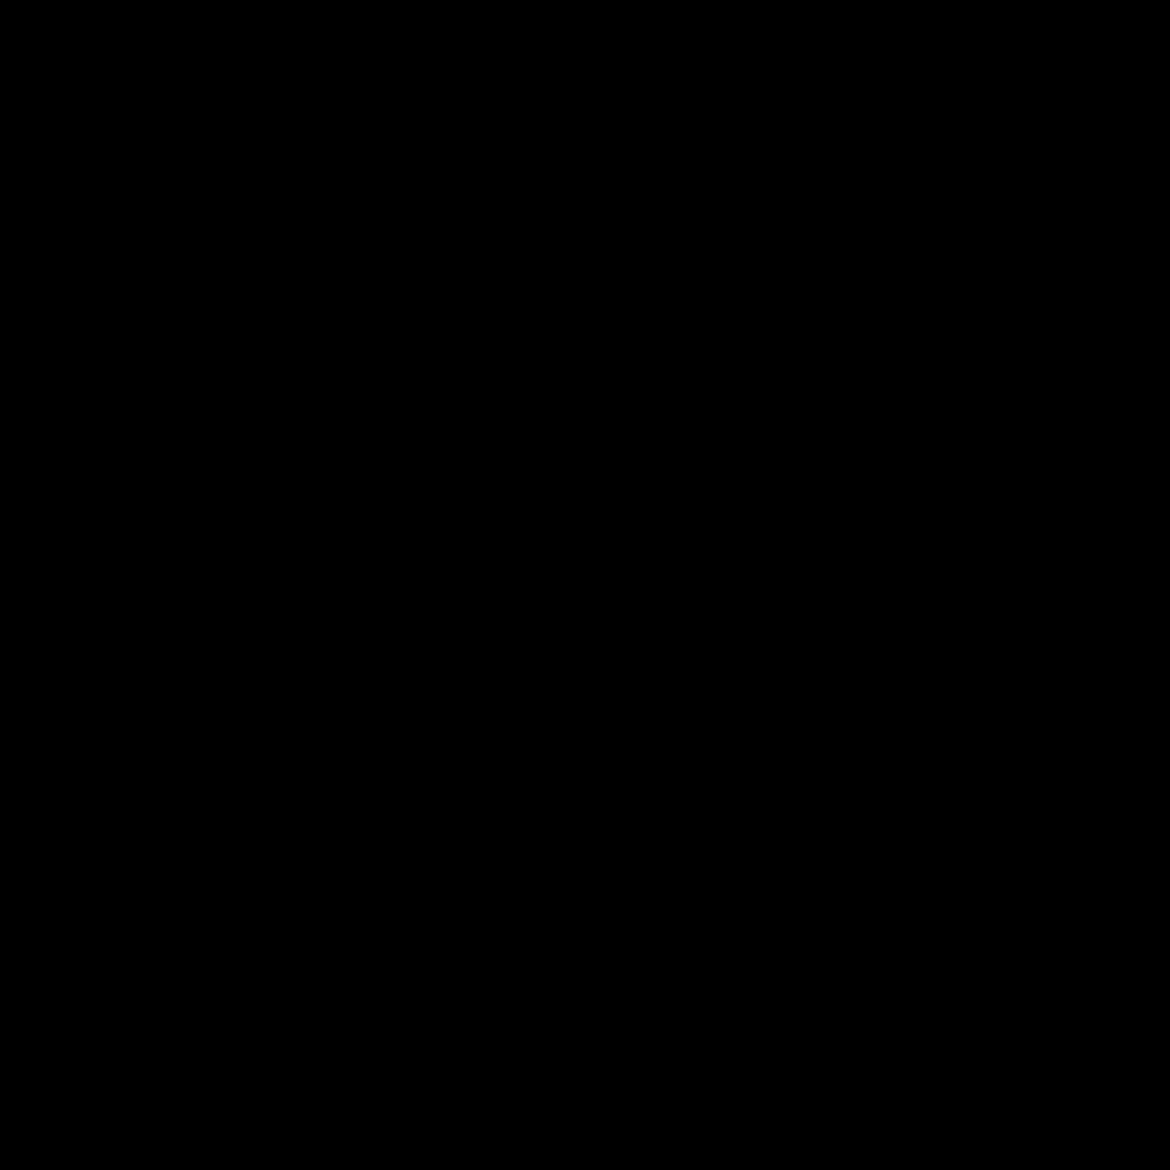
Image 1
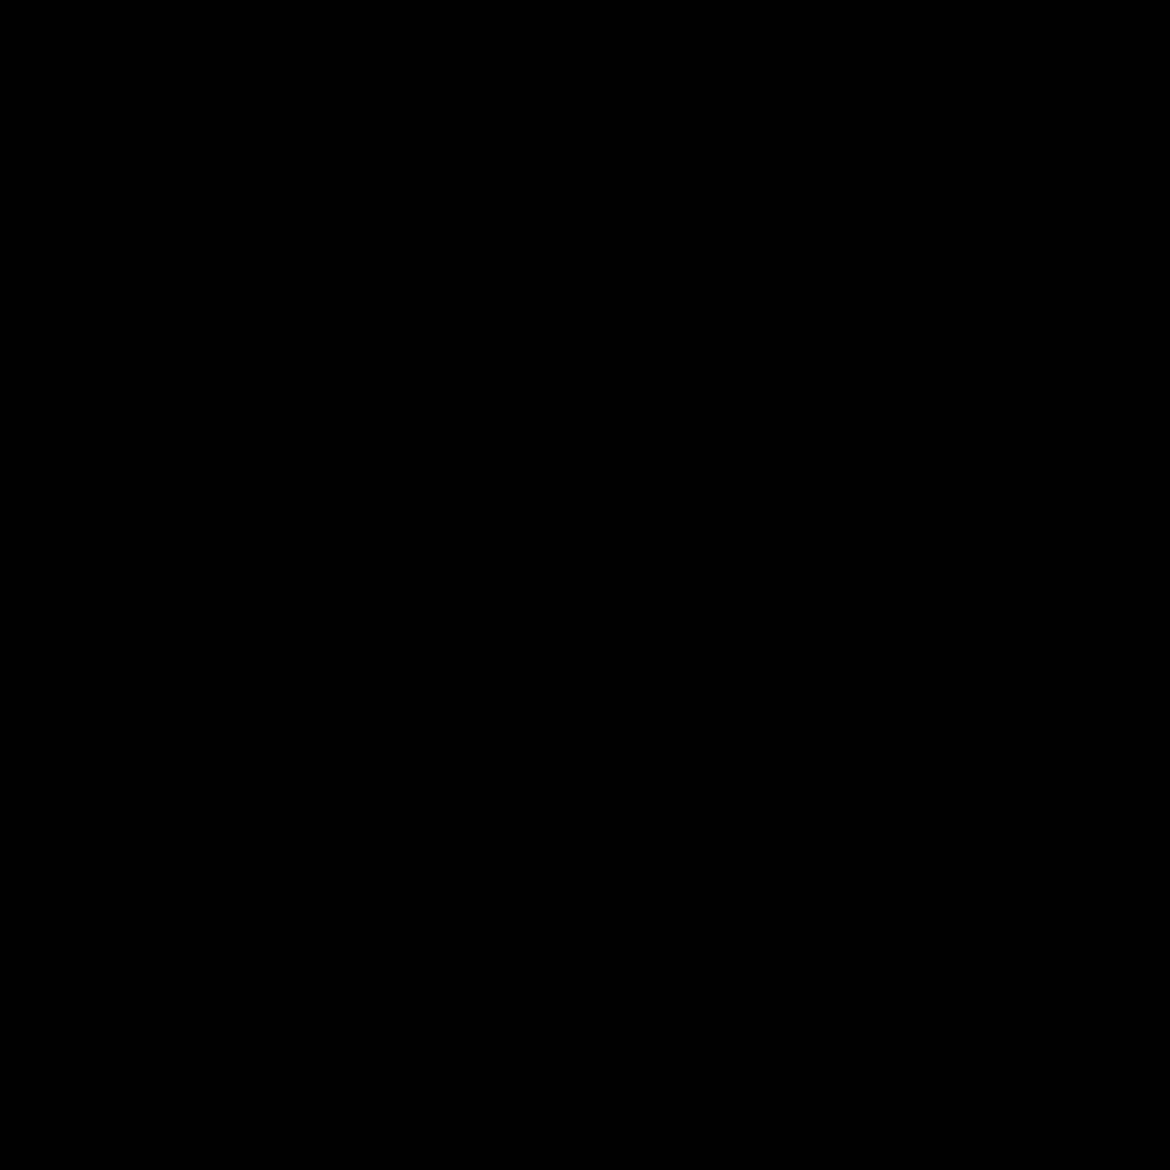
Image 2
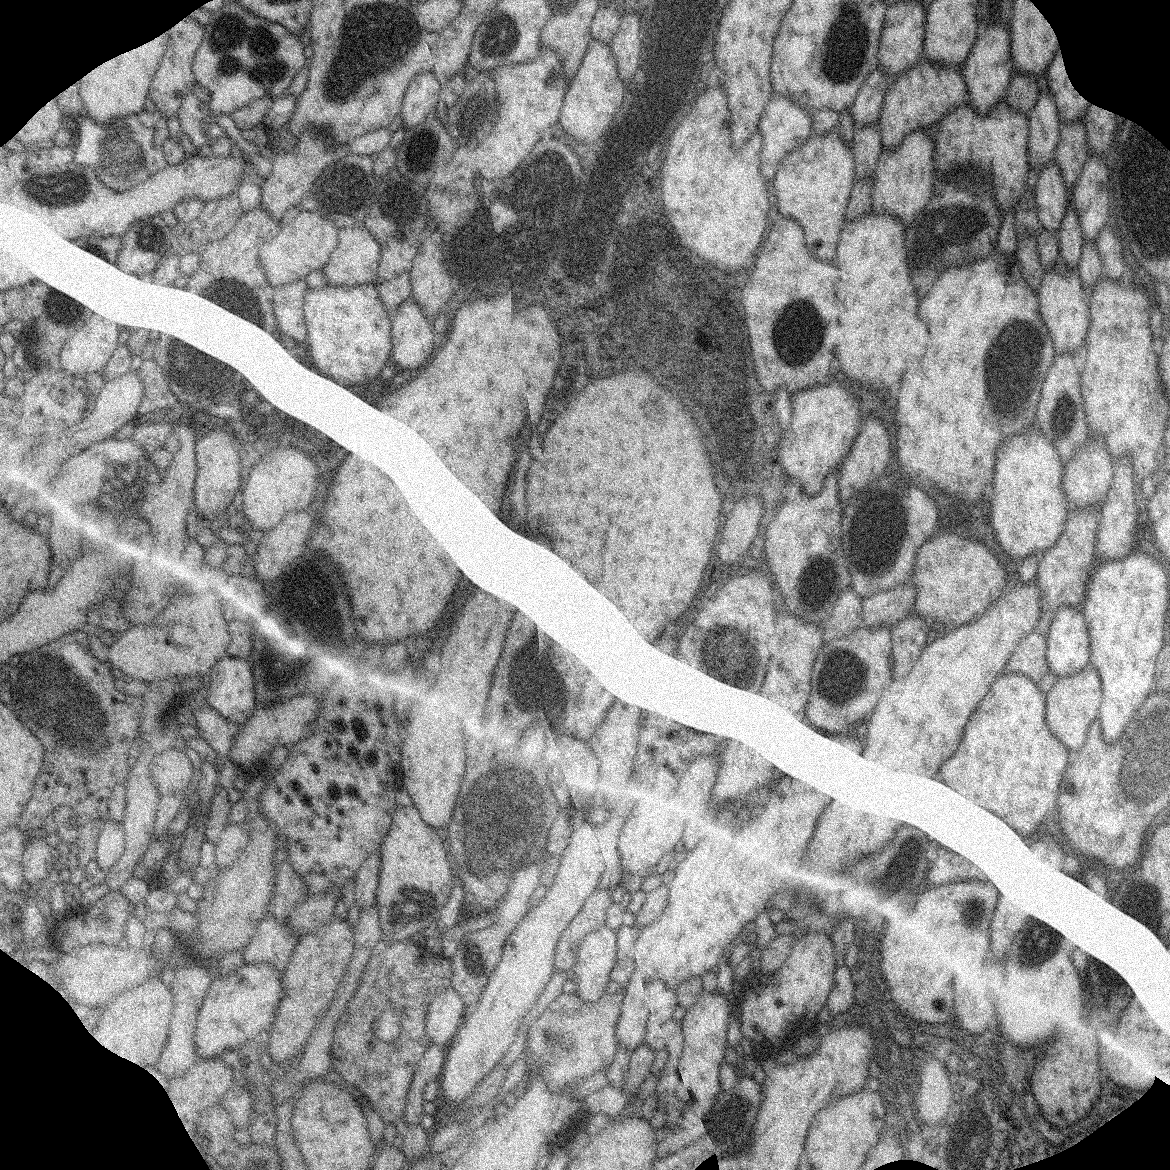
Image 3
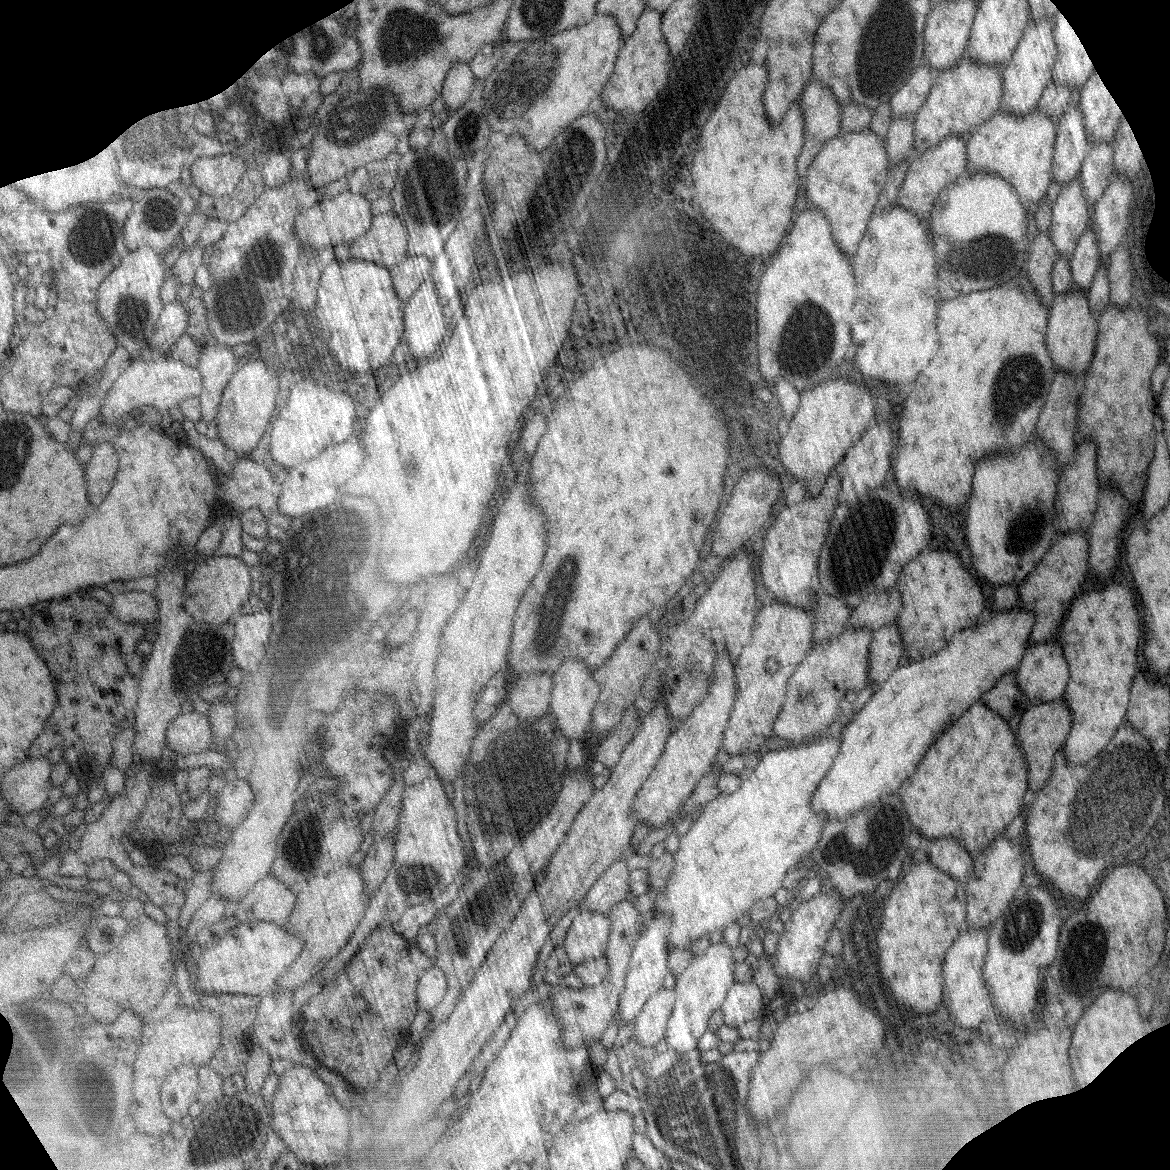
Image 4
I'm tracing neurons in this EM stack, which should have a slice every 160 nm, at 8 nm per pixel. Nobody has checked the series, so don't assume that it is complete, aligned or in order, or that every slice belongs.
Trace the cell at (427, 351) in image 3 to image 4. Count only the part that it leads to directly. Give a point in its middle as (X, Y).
(425, 328)

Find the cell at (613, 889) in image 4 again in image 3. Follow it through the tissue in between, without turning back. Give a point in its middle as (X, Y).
(589, 919)

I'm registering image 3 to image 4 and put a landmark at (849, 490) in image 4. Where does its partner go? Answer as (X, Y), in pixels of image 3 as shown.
(863, 462)

